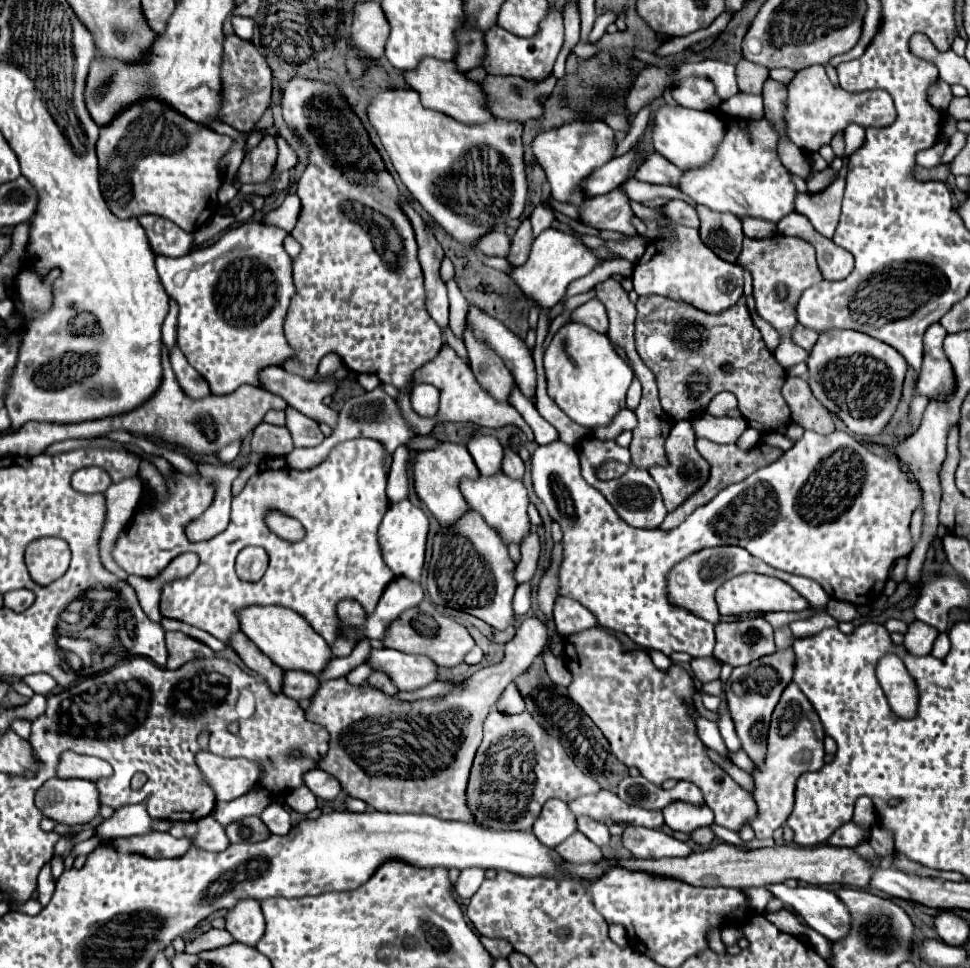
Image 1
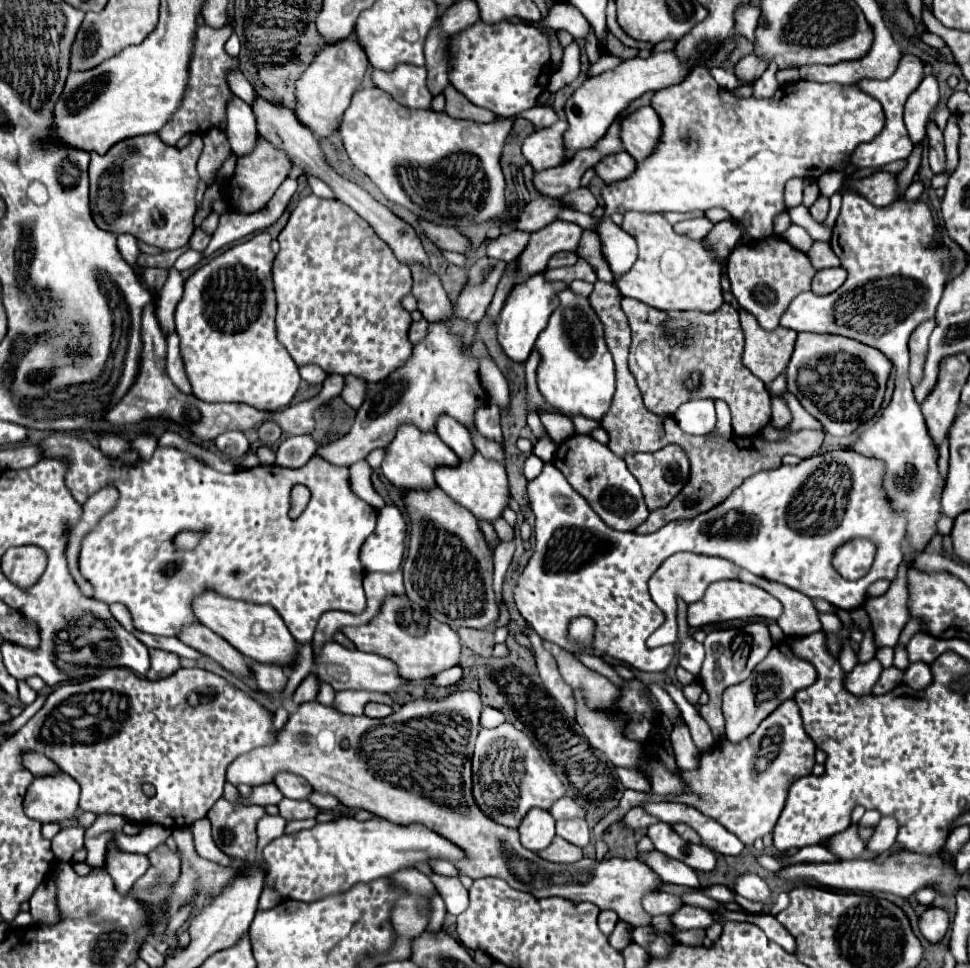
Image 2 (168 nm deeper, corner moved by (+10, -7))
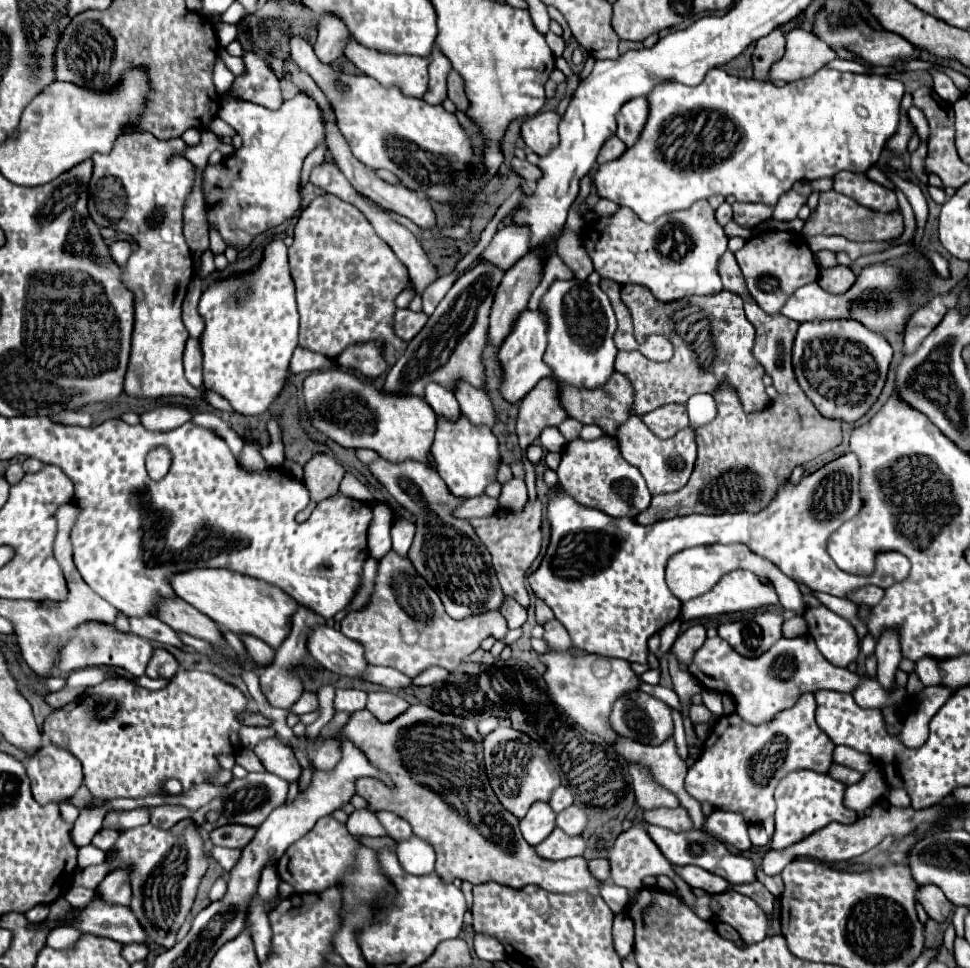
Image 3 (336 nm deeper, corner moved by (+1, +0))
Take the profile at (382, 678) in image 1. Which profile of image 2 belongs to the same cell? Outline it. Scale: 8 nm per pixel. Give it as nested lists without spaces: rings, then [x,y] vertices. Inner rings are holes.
[[[367,703],[365,705],[365,715],[371,719],[383,719],[393,713],[391,705],[381,705],[381,703]]]

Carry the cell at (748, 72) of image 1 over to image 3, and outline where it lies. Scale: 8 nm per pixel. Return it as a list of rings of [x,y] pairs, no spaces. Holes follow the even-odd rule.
[[[794,20],[790,22],[790,26],[778,28],[774,32],[770,32],[768,36],[760,38],[756,42],[754,54],[752,54],[752,66],[754,66],[754,78],[758,80],[766,80],[768,78],[768,70],[770,66],[780,60],[784,56],[784,32],[798,26]]]

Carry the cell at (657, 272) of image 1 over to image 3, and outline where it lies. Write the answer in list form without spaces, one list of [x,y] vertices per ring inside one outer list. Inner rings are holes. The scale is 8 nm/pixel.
[[[708,200],[696,202],[688,210],[664,214],[652,224],[642,222],[630,208],[620,208],[614,216],[590,222],[582,234],[582,242],[594,262],[594,270],[602,278],[610,278],[620,284],[646,286],[650,288],[654,298],[660,302],[674,302],[688,296],[712,296],[722,290],[722,282],[718,274],[718,260],[728,250],[728,236],[724,234],[722,226],[714,222],[714,208],[710,208]],[[680,244],[684,244],[688,252],[684,256],[672,254],[672,250],[678,250]]]

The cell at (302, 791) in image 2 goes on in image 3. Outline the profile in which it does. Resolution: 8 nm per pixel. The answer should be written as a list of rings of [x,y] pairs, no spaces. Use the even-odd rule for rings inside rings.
[[[268,738],[268,740],[258,742],[254,752],[270,774],[276,774],[278,778],[282,778],[290,784],[300,780],[302,768],[298,764],[294,752],[286,750],[286,746],[278,746],[278,738]]]

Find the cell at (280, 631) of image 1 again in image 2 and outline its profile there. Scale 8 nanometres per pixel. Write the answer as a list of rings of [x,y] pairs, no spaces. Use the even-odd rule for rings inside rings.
[[[207,591],[193,599],[193,613],[197,621],[209,627],[213,633],[223,637],[229,645],[233,645],[239,653],[253,661],[261,663],[277,663],[277,665],[295,665],[297,643],[289,629],[285,629],[283,617],[269,605],[257,605],[247,601],[235,601],[229,597],[217,595],[217,591]]]

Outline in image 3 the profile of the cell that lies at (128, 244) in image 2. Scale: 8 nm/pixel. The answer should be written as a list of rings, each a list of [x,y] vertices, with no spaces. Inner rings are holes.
[[[116,240],[116,242],[110,244],[110,252],[112,252],[112,258],[116,258],[116,262],[120,266],[124,266],[126,260],[130,258],[130,254],[132,254],[132,244],[126,242],[126,240]]]

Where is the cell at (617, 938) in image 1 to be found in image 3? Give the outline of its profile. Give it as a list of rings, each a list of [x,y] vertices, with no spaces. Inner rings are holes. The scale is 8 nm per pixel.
[[[608,882],[606,886],[602,886],[602,894],[600,896],[606,900],[606,904],[610,906],[610,910],[614,914],[624,912],[626,906],[628,906],[628,892],[624,888],[616,886],[616,884],[610,884]]]

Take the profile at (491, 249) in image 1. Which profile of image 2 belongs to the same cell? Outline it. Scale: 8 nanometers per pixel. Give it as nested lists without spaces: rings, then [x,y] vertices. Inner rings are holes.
[[[419,219],[419,225],[423,229],[423,233],[439,247],[439,249],[449,249],[449,251],[457,251],[463,253],[469,247],[469,239],[463,237],[455,227],[451,225],[433,225],[431,221]]]

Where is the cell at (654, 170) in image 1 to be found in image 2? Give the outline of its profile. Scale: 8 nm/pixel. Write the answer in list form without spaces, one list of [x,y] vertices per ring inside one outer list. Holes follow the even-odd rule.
[[[619,151],[615,155],[603,157],[593,169],[605,183],[613,183],[613,181],[621,181],[621,179],[629,177],[633,173],[635,165],[637,163],[633,161],[633,157],[629,157],[629,153]]]

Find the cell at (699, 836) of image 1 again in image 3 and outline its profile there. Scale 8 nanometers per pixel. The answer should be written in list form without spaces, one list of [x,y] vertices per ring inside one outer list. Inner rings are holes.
[[[678,806],[674,810],[670,808],[658,808],[658,810],[646,810],[644,812],[644,820],[648,824],[658,824],[658,826],[664,826],[664,828],[670,828],[674,832],[688,832],[694,828],[692,824],[692,818],[690,814]]]

